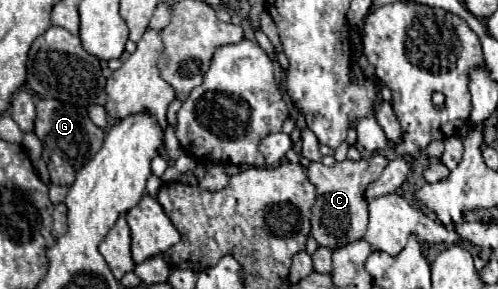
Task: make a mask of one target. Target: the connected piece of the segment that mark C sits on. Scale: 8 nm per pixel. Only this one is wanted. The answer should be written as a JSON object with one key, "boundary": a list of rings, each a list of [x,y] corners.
{"boundary":[[[373,154],[369,158],[363,158],[361,162],[351,162],[351,160],[337,162],[333,168],[327,168],[321,162],[309,162],[305,166],[305,174],[317,192],[315,204],[311,208],[311,236],[319,246],[337,250],[365,236],[367,230],[365,192],[369,184],[381,176],[387,162],[389,160],[383,154]]]}

